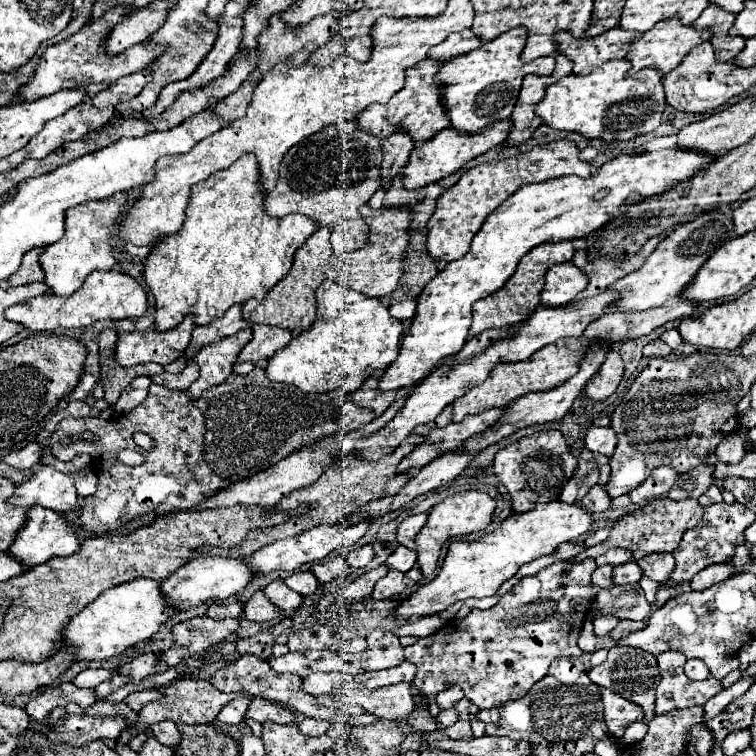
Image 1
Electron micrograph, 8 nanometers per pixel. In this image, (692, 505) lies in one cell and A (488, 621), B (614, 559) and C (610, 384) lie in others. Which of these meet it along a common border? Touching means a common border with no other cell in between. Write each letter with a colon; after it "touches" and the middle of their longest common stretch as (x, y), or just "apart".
A: touches (581, 560)
B: touches (616, 547)
C: apart

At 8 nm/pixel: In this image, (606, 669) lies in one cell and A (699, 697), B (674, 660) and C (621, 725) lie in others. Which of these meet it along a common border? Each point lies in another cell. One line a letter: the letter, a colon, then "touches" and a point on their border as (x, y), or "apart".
A: touches (655, 694)
B: touches (658, 666)
C: touches (626, 699)

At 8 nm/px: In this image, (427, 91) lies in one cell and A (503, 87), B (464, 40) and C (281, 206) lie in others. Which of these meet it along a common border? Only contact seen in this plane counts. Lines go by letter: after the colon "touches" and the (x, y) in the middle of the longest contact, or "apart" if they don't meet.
A: touches (440, 97)
B: touches (434, 60)
C: touches (369, 132)

